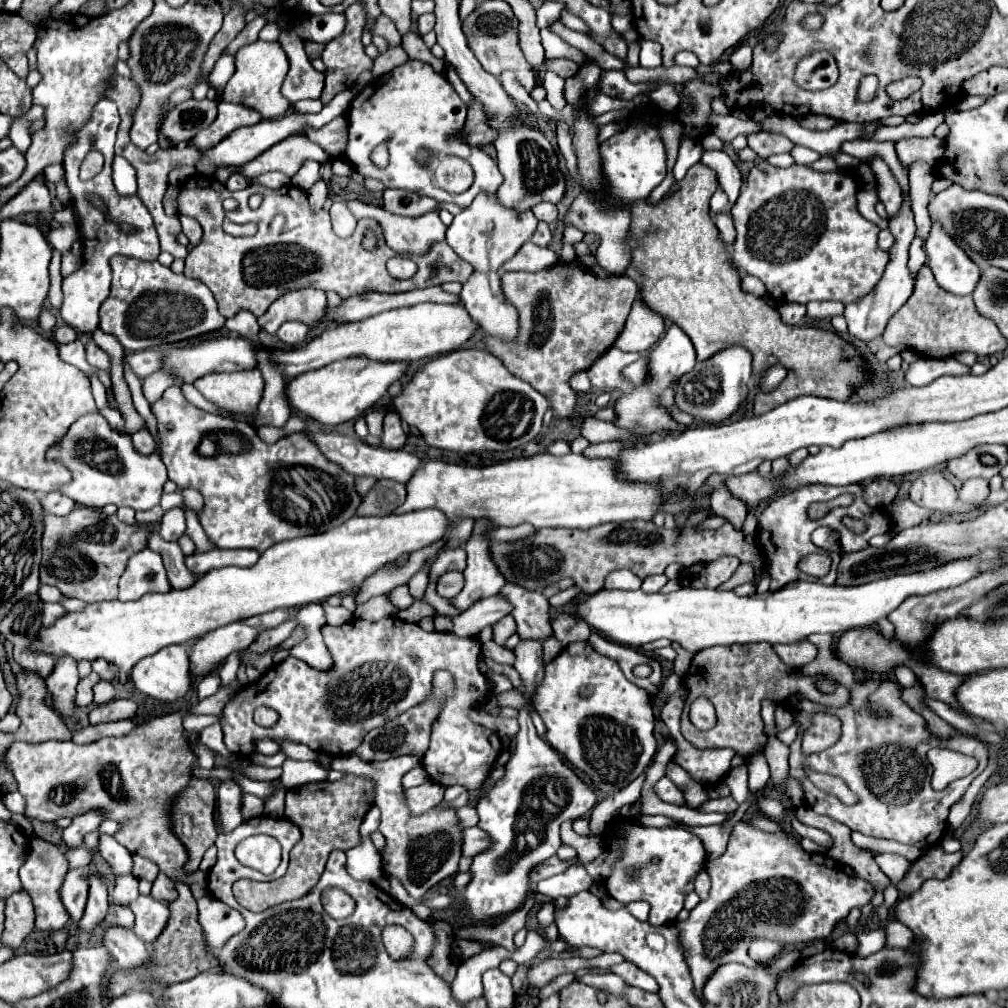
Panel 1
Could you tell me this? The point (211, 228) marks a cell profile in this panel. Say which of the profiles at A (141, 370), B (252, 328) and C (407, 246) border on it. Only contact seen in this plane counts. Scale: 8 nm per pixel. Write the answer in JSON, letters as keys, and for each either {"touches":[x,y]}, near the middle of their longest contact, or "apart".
{"A":"apart","B":{"touches":[246,309]},"C":{"touches":[380,231]}}

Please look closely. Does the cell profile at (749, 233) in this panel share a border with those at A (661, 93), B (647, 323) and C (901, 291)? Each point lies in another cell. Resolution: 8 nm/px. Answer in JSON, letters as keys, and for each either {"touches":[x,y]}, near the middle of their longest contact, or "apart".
{"A":"apart","B":"apart","C":{"touches":[875,285]}}

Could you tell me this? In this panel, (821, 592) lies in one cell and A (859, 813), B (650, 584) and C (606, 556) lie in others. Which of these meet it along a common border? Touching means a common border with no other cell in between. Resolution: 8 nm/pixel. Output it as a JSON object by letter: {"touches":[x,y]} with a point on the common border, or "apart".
{"A":{"touches":[822,633]},"B":{"touches":[649,592]},"C":{"touches":[596,592]}}

